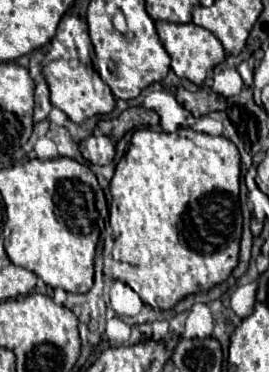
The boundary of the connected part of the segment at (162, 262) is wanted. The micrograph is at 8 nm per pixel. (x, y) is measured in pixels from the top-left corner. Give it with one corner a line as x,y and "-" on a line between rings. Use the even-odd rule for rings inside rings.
146,127
135,130
110,183
109,225
105,222
101,232
104,273
132,287
146,305
162,311
172,309
190,293
208,291
212,285
222,283
238,263
242,233
238,179
240,153
226,137
198,133
188,127
174,133
158,133

